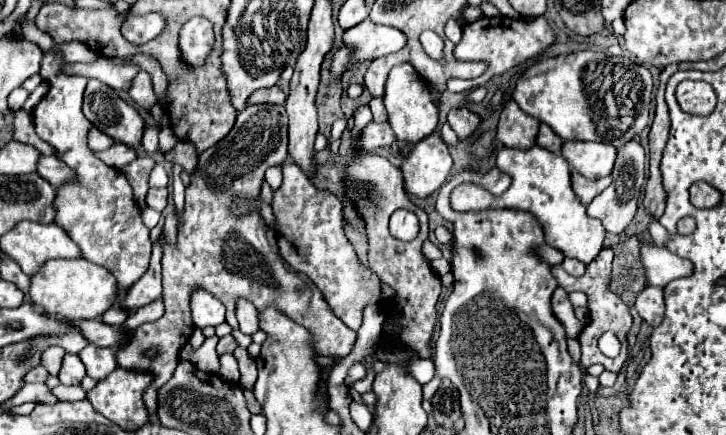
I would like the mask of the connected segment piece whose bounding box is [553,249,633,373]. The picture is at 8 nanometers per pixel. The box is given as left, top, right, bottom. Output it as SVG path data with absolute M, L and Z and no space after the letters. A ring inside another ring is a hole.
M603 249L603 251L597 255L597 259L595 259L593 263L587 265L587 273L585 273L583 277L571 277L571 275L567 275L559 265L553 267L553 275L559 279L559 285L561 285L563 289L567 289L567 291L583 291L583 293L587 295L587 299L589 299L589 315L591 315L591 321L585 325L585 329L583 329L581 335L579 335L581 351L583 351L581 365L587 369L587 367L591 367L593 363L601 363L601 365L605 365L607 371L619 373L619 371L623 369L623 365L625 365L628 358L627 335L629 329L633 327L633 317L631 317L631 313L629 313L627 303L625 303L621 297L617 297L615 293L609 291L611 261L613 261L613 251L611 251L611 249ZM605 331L617 333L617 337L623 341L623 351L621 351L621 355L619 355L617 359L605 357L605 355L599 351L599 347L597 347L597 339L599 339Z

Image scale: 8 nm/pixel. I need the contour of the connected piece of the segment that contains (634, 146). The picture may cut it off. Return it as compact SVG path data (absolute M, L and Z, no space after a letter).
M637 141L625 143L619 149L617 163L615 163L613 173L611 173L613 185L609 185L601 195L597 195L597 199L591 201L591 205L587 205L587 213L591 217L599 219L609 233L623 233L625 227L635 217L637 201L639 201L639 193L641 193L641 183L643 183L643 163L645 163L645 151L643 151L643 147Z

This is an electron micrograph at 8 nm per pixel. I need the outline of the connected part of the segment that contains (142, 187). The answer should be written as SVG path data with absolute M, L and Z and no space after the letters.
M139 153L135 161L131 161L127 167L121 169L121 173L127 177L127 181L133 187L133 201L143 209L145 207L145 195L149 189L149 173L153 169L155 161L147 153Z

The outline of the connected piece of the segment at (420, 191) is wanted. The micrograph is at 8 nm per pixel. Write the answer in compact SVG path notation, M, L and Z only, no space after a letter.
M439 135L419 141L409 155L403 157L401 171L405 175L405 193L427 199L447 179L451 171L451 155Z

